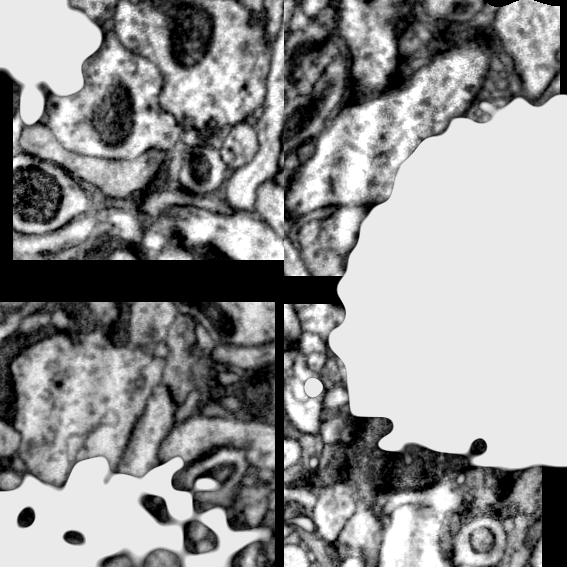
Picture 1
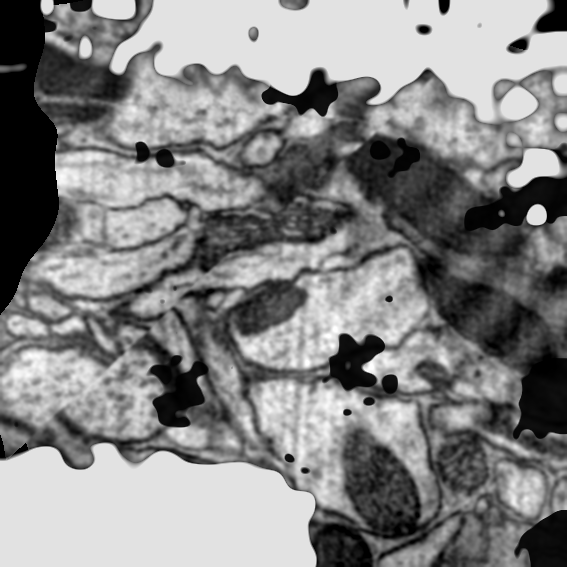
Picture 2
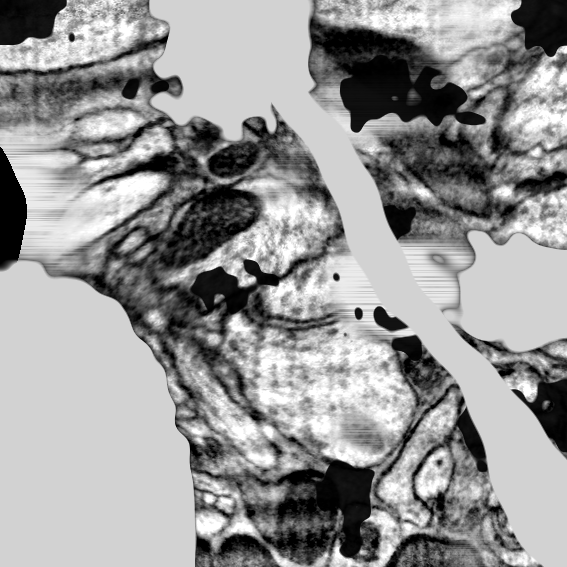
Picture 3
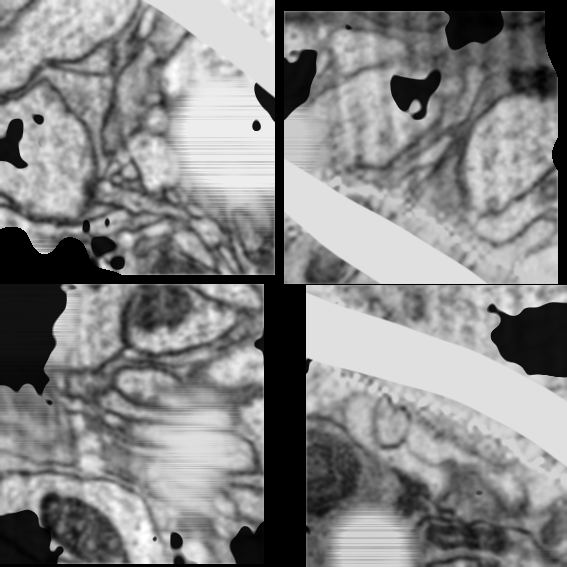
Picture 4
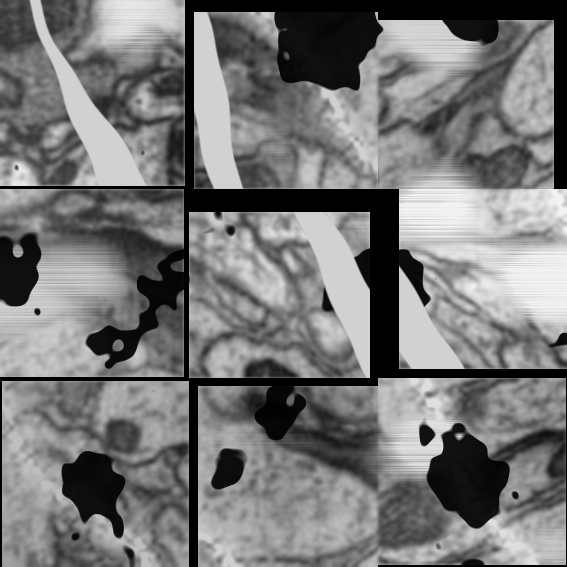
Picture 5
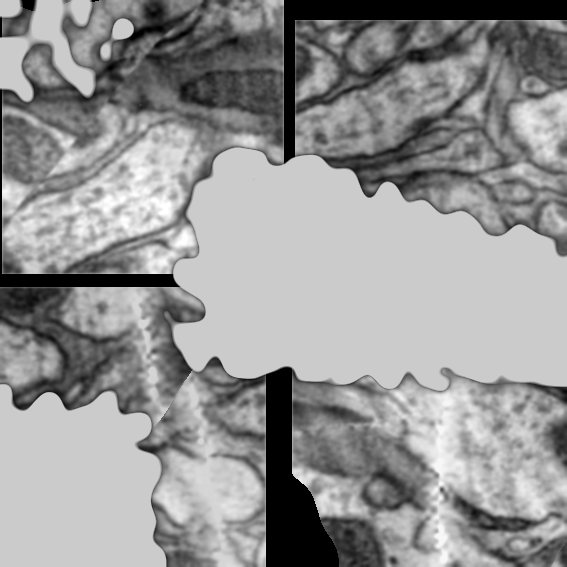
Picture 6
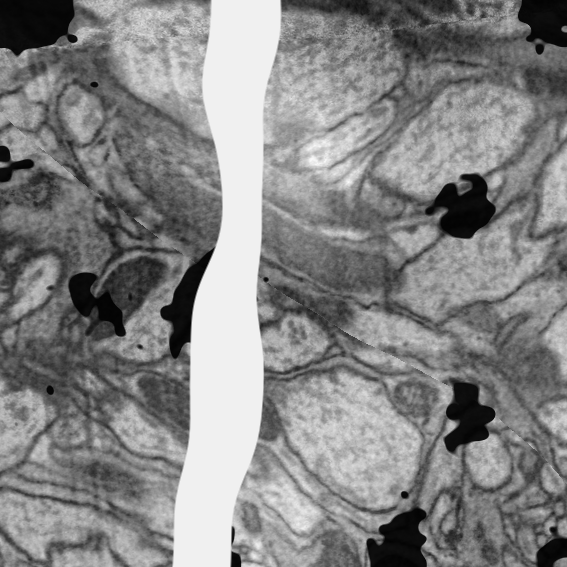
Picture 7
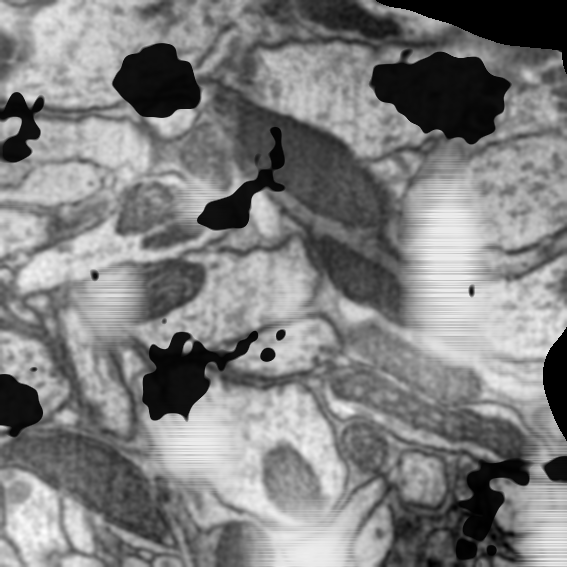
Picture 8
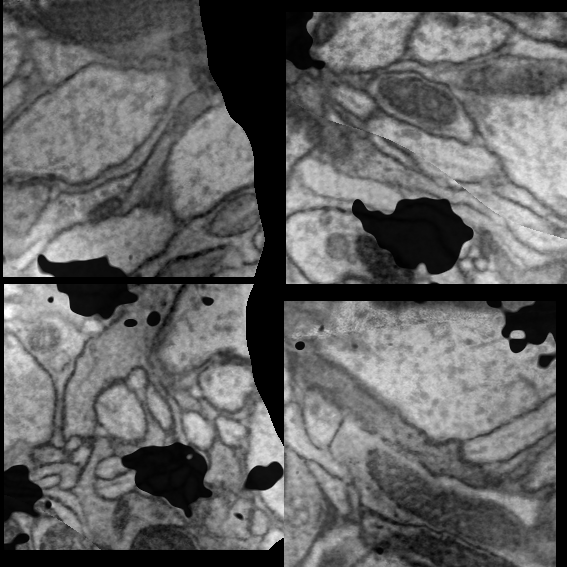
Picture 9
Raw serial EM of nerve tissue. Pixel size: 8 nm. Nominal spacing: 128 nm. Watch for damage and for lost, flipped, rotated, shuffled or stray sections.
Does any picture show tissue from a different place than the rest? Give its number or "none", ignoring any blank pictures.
1

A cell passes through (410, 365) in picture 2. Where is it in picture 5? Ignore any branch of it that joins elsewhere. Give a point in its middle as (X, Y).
(405, 527)

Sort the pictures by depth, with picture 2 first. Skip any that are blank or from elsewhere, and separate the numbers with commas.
2, 8, 3, 7, 9, 4, 5, 6

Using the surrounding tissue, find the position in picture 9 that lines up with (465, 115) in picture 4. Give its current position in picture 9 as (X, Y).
(155, 138)

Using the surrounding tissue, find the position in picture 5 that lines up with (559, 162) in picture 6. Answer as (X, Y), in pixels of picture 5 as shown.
(107, 448)

